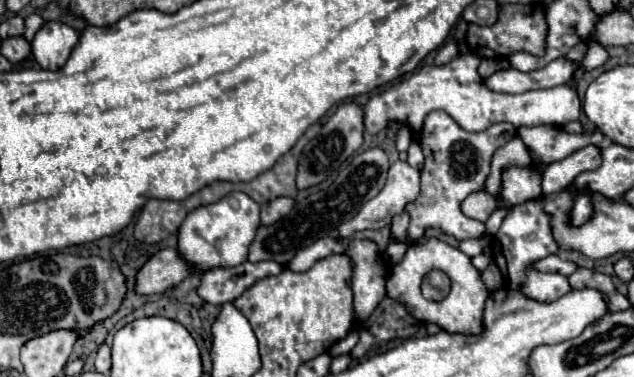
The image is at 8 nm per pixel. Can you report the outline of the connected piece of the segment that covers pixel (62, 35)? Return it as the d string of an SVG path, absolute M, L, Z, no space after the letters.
M50 21L32 39L32 55L42 69L60 69L78 43L78 33L60 21Z

